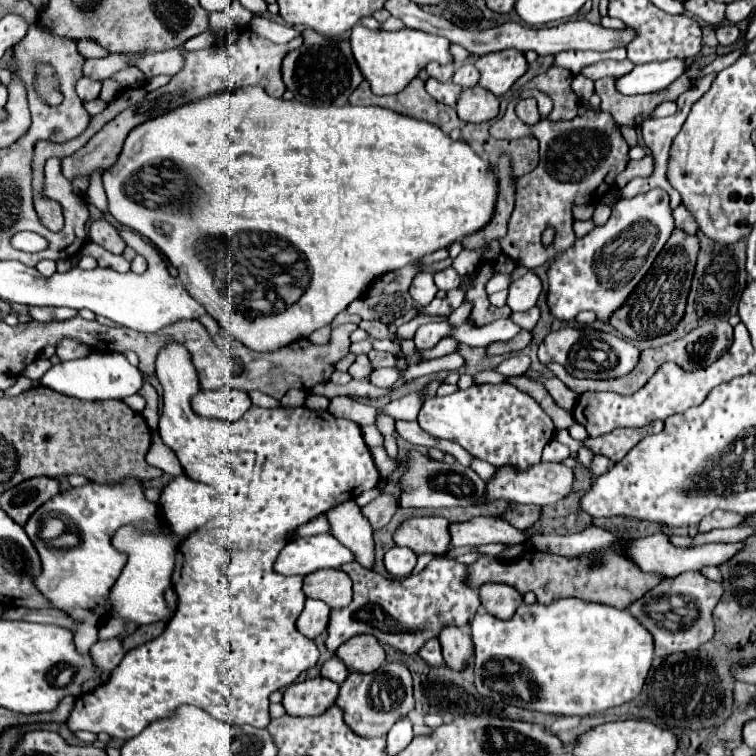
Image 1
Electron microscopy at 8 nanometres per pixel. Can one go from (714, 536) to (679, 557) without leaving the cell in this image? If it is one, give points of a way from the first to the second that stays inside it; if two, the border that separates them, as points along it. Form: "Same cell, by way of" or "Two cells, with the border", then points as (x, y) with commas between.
Two cells, with the border (670, 536), (670, 541), (679, 548), (692, 548), (693, 546), (701, 546), (701, 544), (718, 544), (719, 542), (724, 544), (744, 542)

